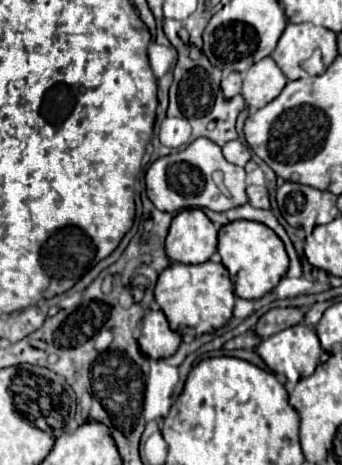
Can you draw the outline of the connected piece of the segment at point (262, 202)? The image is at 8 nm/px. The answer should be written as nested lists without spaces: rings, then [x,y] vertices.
[[[248,185],[246,189],[248,193],[248,199],[250,199],[250,205],[252,207],[258,207],[258,209],[270,209],[270,201],[268,201],[268,191],[266,187],[258,187],[258,185]]]

